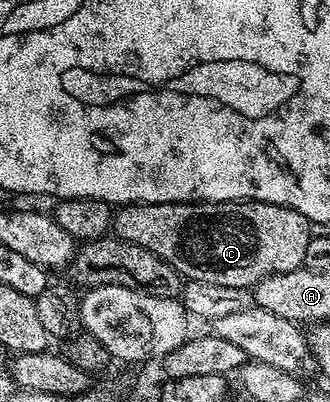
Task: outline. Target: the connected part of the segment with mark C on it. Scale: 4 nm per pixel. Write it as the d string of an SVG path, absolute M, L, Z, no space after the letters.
M261 200L224 204L126 204L115 209L111 231L117 240L134 242L158 254L185 281L251 289L270 274L304 267L312 226L298 210Z

